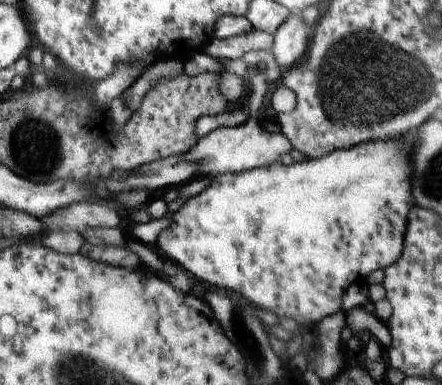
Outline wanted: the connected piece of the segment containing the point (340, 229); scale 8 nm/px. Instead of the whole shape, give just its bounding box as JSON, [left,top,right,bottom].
[158,138,416,328]

